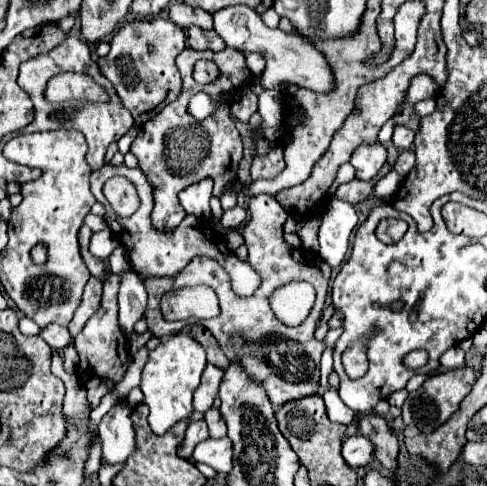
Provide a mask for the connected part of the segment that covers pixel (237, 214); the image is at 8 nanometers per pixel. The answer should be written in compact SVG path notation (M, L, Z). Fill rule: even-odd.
M236 205L234 209L224 211L220 223L224 223L228 229L232 229L232 227L238 227L238 225L244 221L244 217L246 217L246 209L240 207L240 205Z

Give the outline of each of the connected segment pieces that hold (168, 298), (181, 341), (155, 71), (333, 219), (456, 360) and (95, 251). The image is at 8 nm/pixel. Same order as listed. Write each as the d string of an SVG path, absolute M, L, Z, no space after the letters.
M206 285L176 289L162 297L160 309L166 321L178 321L190 317L202 321L218 315L218 297Z
M176 333L150 351L150 359L142 371L140 389L148 405L148 423L156 435L164 435L176 421L188 419L192 413L192 393L200 385L200 375L206 367L206 353L190 335Z
M152 17L124 23L110 41L110 53L98 59L100 71L110 79L124 107L132 113L134 123L142 125L160 113L180 93L182 81L176 69L176 55L186 47L184 31L170 19Z
M330 199L328 213L322 217L322 225L318 231L318 255L336 269L346 255L348 239L352 229L358 223L358 215L354 207L342 199Z
M452 347L452 349L448 349L448 351L440 357L440 365L442 365L442 369L464 367L466 365L464 351L462 351L460 347Z
M106 227L104 231L98 231L98 233L92 233L92 239L90 239L90 253L100 259L100 261L108 261L110 253L118 247L118 237L114 241L114 233Z

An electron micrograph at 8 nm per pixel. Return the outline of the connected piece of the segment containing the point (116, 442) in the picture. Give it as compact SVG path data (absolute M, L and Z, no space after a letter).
M116 403L98 425L102 439L102 457L108 463L124 463L134 451L134 427L130 419L130 407Z

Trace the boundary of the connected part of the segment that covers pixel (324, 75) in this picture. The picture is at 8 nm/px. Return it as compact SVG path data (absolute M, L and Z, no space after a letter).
M234 5L214 13L214 31L224 39L228 47L242 51L258 51L266 55L266 67L260 75L260 83L264 89L278 89L280 83L294 83L300 87L308 87L318 93L326 93L334 87L334 77L322 57L308 41L302 41L296 33L286 35L280 29L268 29L260 15L248 5Z

